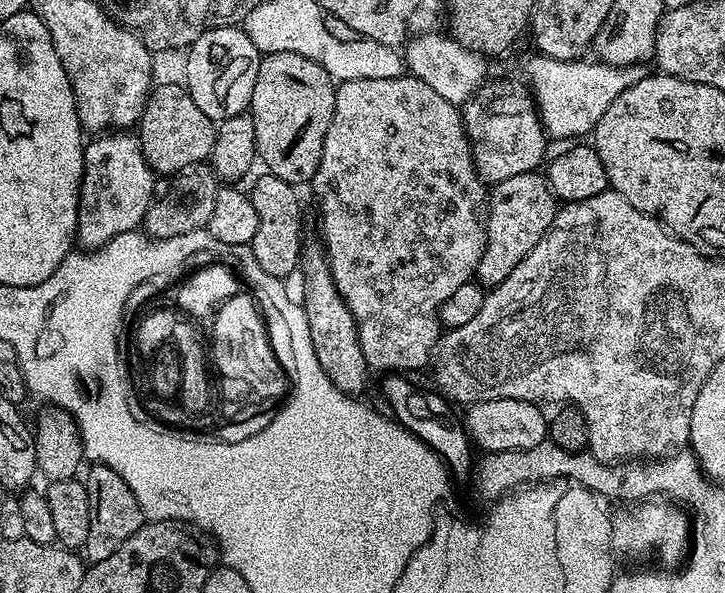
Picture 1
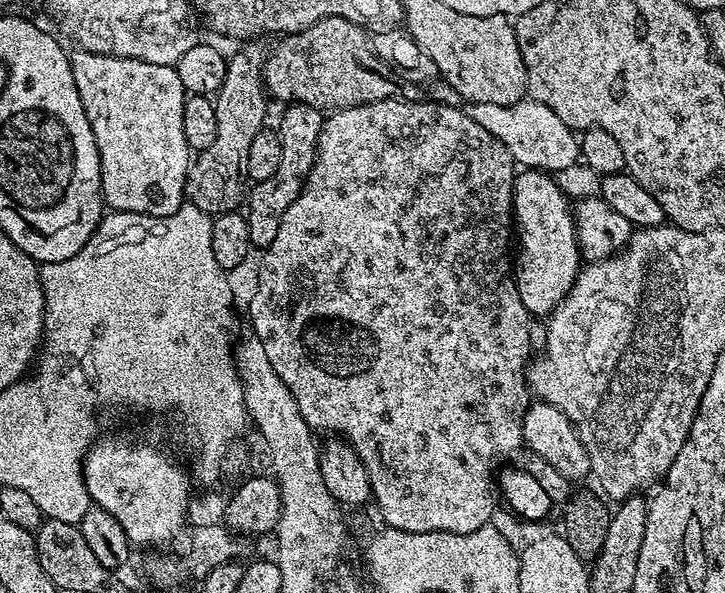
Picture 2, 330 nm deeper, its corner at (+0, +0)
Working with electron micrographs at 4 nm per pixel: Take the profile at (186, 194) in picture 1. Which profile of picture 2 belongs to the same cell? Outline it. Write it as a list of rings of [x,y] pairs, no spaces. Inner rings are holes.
[[[248,42],[237,50],[228,60],[226,78],[216,91],[215,106],[218,114],[218,135],[211,146],[206,146],[191,161],[188,177],[184,183],[187,203],[215,218],[223,212],[235,212],[241,207],[249,183],[247,172],[247,151],[254,136],[265,131],[264,119],[268,116],[269,97],[264,90],[265,49],[260,49],[256,42]]]

